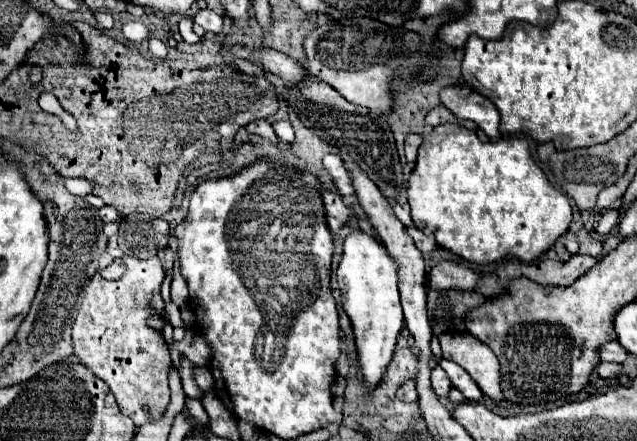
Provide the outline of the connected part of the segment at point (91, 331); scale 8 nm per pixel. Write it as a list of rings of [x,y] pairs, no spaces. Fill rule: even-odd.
[[[123,257],[123,261],[127,263],[127,271],[121,277],[121,281],[107,281],[101,277],[101,273],[95,273],[91,277],[85,289],[85,299],[79,307],[73,325],[73,343],[79,361],[109,385],[121,413],[127,413],[127,417],[131,417],[135,425],[147,425],[147,421],[161,419],[165,409],[169,407],[169,385],[167,385],[167,373],[171,365],[169,349],[161,331],[155,331],[147,325],[147,317],[157,313],[155,309],[151,309],[151,295],[161,289],[165,271],[157,257],[151,257],[147,261]]]

